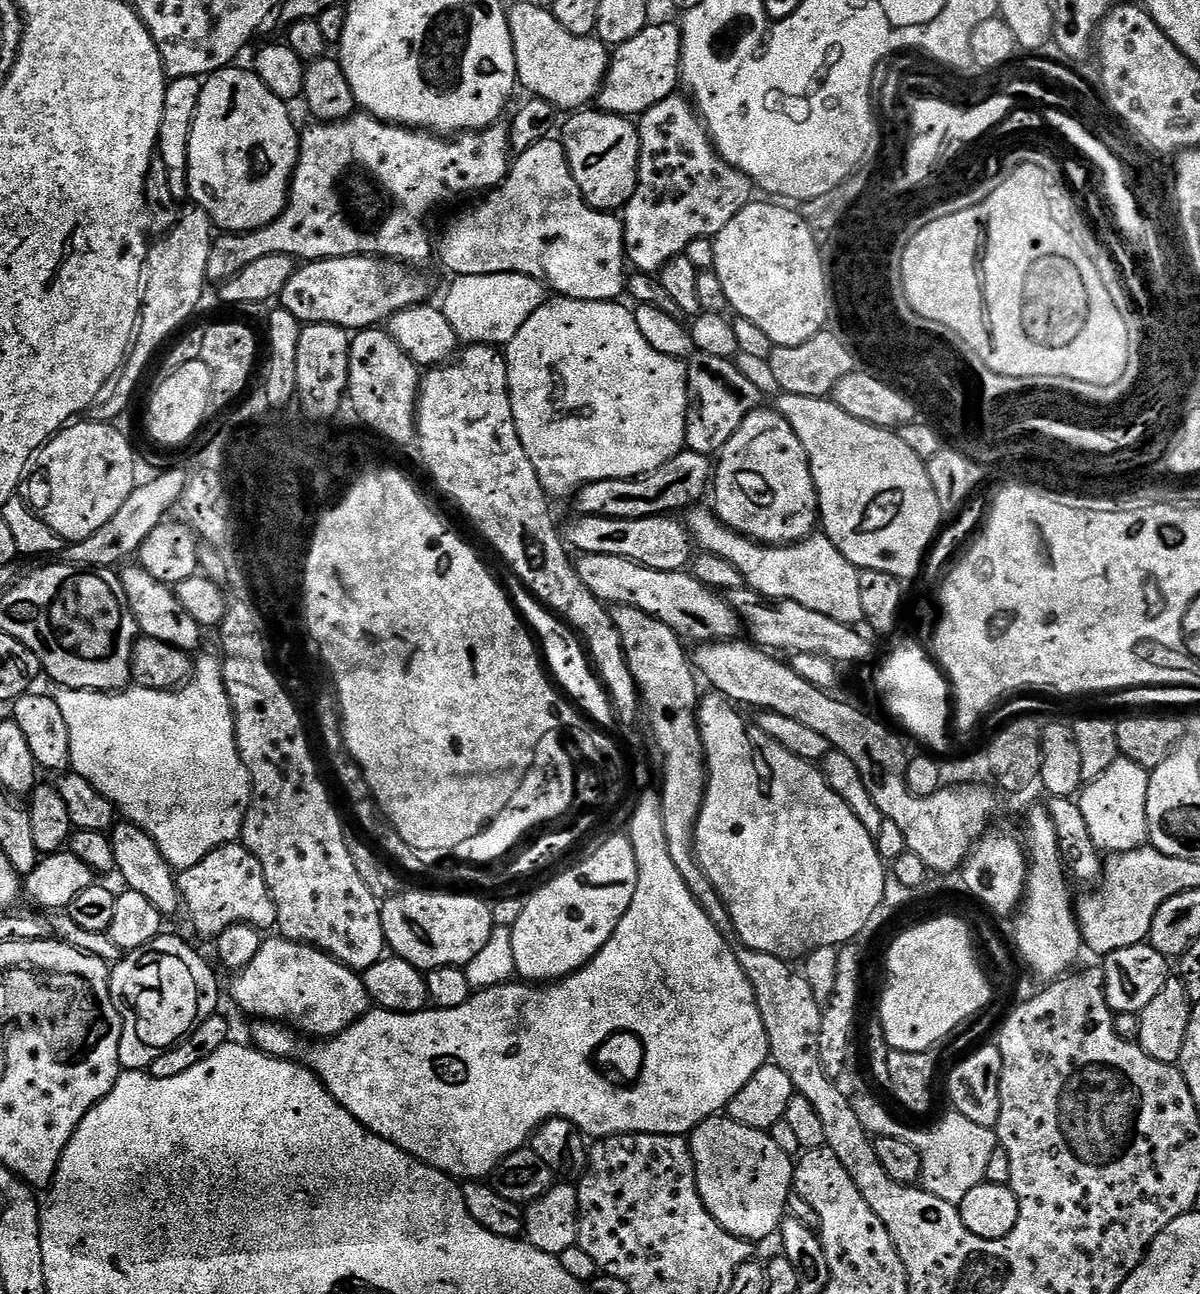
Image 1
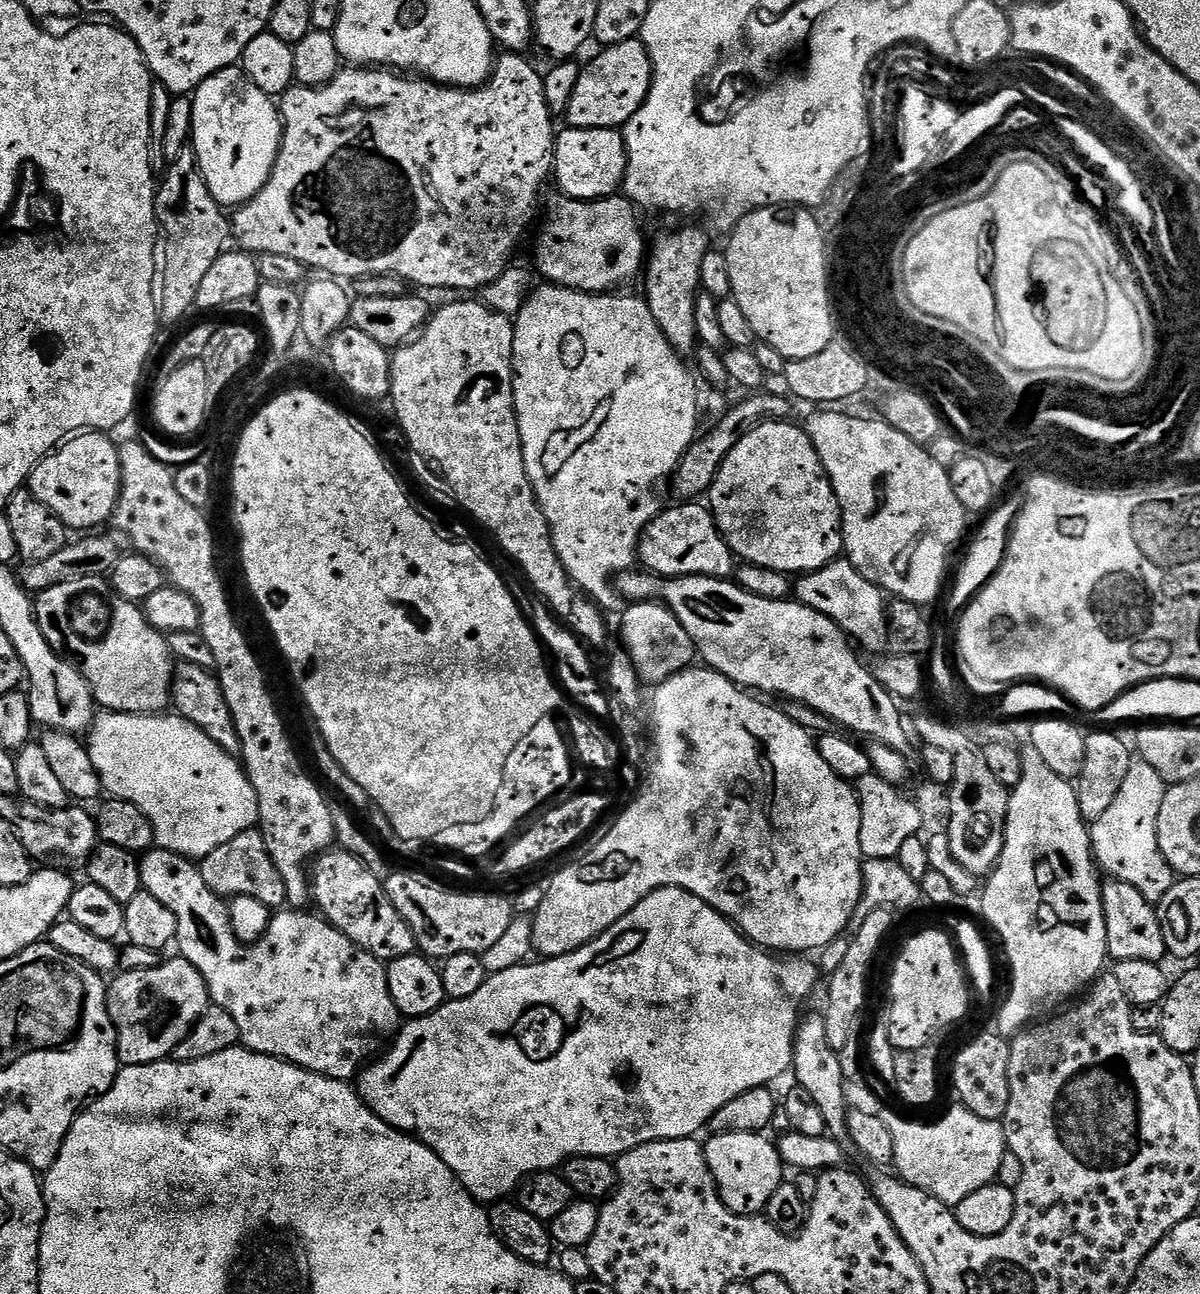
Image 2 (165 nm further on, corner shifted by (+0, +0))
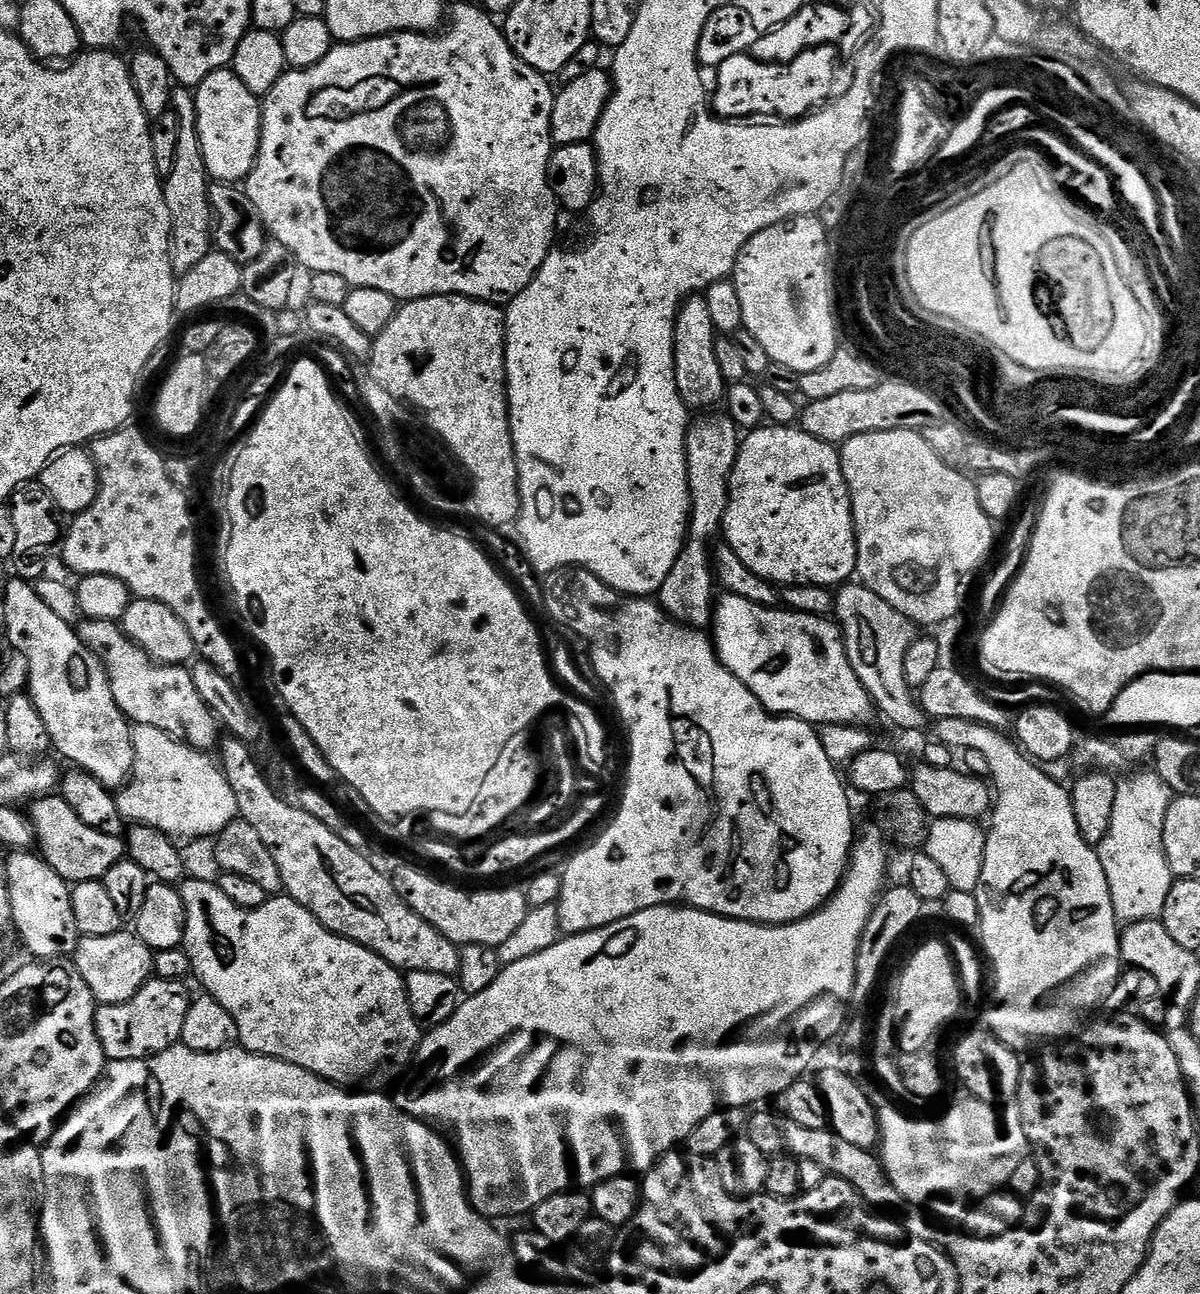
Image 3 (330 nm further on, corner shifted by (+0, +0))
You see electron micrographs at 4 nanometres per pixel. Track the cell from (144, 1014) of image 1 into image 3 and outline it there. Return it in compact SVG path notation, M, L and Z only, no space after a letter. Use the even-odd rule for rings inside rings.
M153 978L147 980L130 998L130 1002L121 1004L101 1004L96 1010L96 1033L102 1042L102 1050L109 1061L113 1060L141 1060L147 1056L157 1056L162 1054L162 1050L173 1048L180 1043L182 1025L186 1023L186 1010L190 1003L188 996L189 985L183 980L161 980Z

